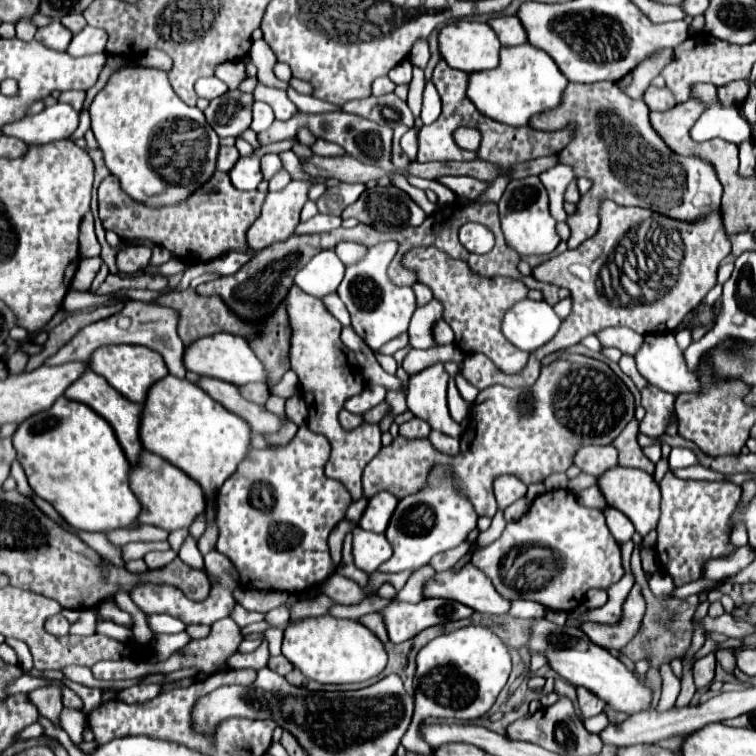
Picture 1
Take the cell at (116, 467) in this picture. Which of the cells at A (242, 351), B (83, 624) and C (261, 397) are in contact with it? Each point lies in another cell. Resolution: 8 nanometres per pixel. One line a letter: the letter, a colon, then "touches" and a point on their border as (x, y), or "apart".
A: apart
B: apart
C: apart

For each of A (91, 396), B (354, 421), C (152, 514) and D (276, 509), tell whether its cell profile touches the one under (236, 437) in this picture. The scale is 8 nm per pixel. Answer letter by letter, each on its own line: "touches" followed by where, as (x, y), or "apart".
A: touches (138, 427)
B: apart
C: touches (181, 469)
D: touches (232, 474)

